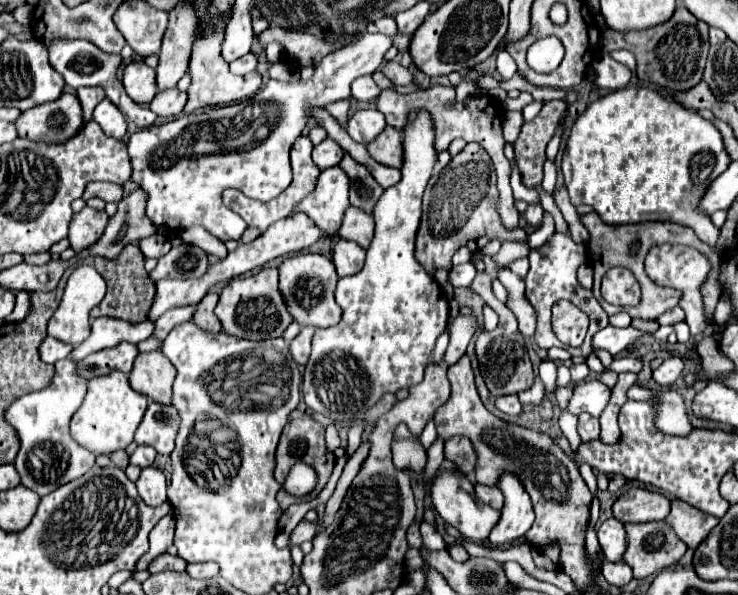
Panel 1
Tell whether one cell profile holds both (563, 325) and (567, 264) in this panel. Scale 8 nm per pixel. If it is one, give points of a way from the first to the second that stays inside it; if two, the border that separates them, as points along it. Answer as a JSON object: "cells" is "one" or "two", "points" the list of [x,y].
{"cells":"two","points":[[563,345],[552,327],[552,309],[561,300],[568,300],[571,304],[574,304],[574,307],[580,308],[584,313]]}

